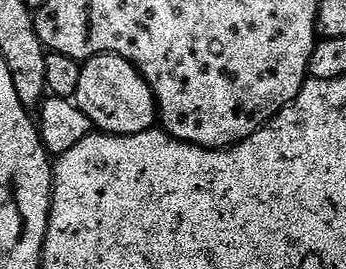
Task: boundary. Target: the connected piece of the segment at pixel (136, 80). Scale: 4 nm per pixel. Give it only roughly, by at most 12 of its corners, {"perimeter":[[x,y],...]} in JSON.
{"perimeter":[[117,54],[83,63],[74,101],[105,134],[146,132],[156,93]]}

